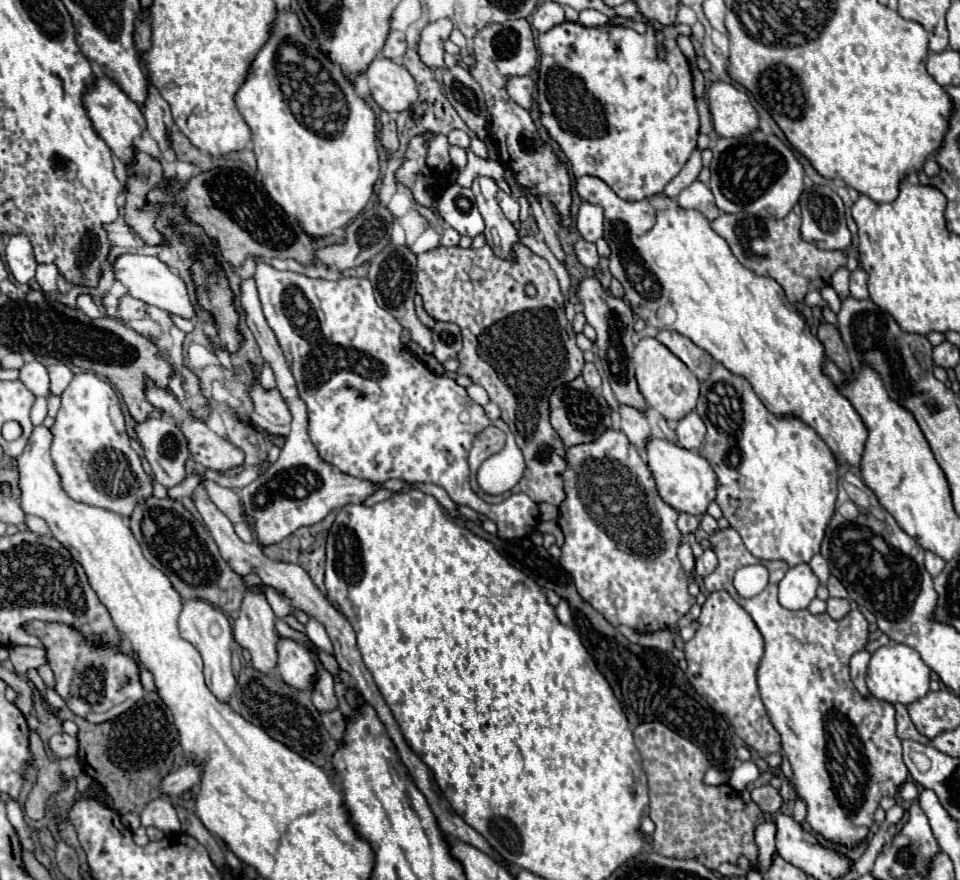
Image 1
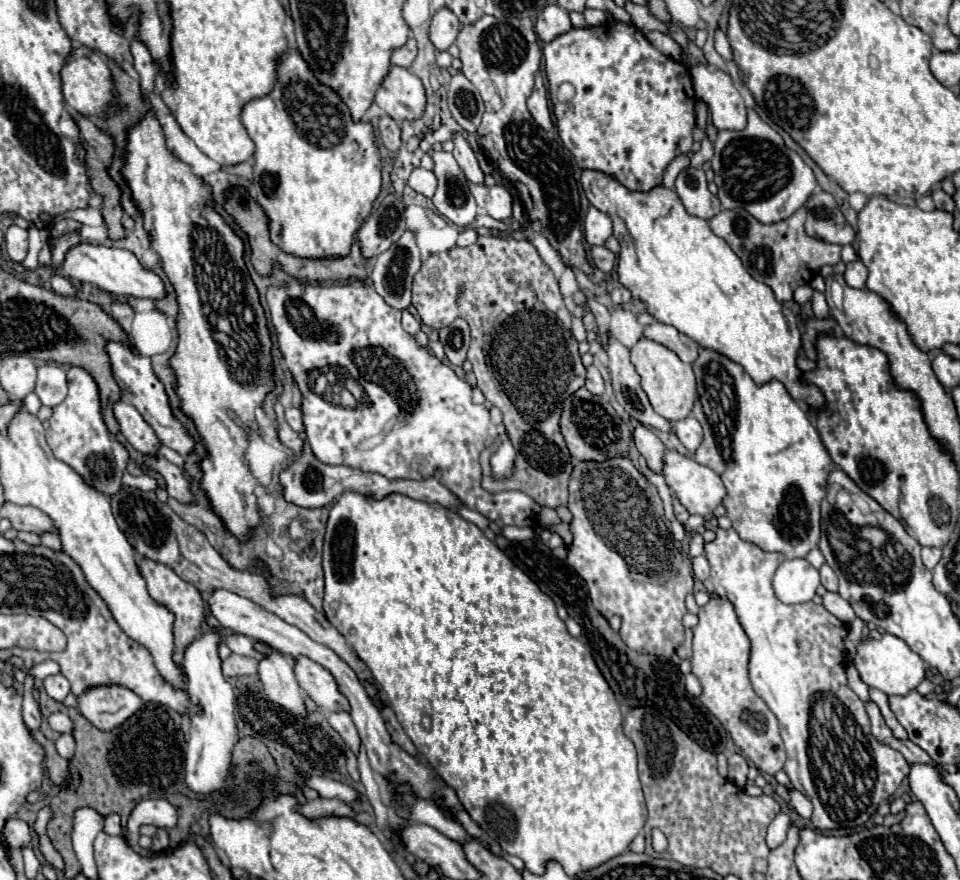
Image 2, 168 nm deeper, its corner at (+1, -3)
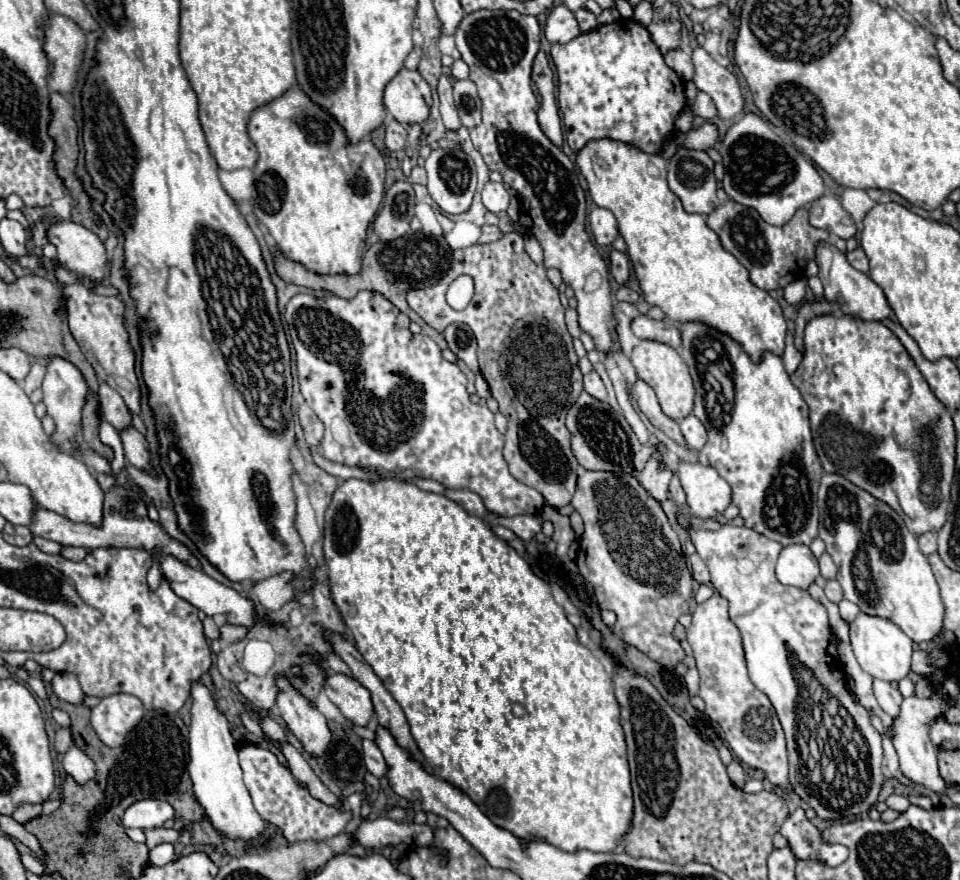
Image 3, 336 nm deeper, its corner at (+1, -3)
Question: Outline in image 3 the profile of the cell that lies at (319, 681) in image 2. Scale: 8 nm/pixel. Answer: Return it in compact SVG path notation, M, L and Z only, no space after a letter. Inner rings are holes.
M331 674L325 682L325 694L355 726L369 724L373 716L371 692L365 686L361 686L355 678L343 674Z

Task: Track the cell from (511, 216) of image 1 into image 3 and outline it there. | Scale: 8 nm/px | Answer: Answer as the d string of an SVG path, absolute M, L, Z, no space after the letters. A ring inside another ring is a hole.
M487 182L483 188L483 204L487 210L499 214L509 206L509 192L501 182Z

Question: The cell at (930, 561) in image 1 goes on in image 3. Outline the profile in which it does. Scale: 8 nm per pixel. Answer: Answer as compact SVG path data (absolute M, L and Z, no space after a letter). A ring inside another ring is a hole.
M925 532L919 536L919 548L923 554L931 554L937 550L937 534L935 532Z

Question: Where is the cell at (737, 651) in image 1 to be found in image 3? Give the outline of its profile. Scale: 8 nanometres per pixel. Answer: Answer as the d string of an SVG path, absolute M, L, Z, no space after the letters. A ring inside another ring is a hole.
M717 592L703 604L697 604L695 612L693 612L693 622L687 628L687 642L693 648L695 660L697 660L697 670L701 676L701 692L699 696L705 702L705 714L717 722L723 732L725 732L725 740L733 750L733 756L747 764L749 768L759 768L765 770L767 780L787 792L791 792L791 784L787 778L787 750L785 750L785 736L783 736L783 728L779 724L779 718L775 714L773 704L769 702L769 698L757 690L747 674L747 666L745 666L745 658L743 658L743 646L741 646L741 634L737 630L737 626L729 620L727 614L727 600L723 596L719 596Z

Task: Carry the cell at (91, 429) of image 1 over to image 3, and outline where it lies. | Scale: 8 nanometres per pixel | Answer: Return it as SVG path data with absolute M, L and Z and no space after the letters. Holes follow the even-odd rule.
M53 356L49 358L47 364L47 374L43 380L43 402L47 406L47 414L55 420L57 430L53 434L53 442L63 450L63 452L73 452L73 448L77 448L75 442L75 432L81 428L81 408L85 404L85 396L87 396L87 384L81 376L81 372L67 360Z

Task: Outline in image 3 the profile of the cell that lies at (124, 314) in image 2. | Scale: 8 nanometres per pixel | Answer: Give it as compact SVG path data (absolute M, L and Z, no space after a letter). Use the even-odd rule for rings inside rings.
M83 284L63 286L63 306L69 322L69 330L75 342L81 346L87 362L93 366L99 380L115 388L125 400L127 408L139 414L139 384L135 376L135 356L129 346L129 336L123 324L123 302L117 296L97 296Z

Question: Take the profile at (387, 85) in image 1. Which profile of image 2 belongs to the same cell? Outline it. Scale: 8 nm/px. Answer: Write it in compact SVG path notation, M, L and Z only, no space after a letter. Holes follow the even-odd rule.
M391 66L375 92L375 102L397 122L417 120L425 110L425 90L413 72Z

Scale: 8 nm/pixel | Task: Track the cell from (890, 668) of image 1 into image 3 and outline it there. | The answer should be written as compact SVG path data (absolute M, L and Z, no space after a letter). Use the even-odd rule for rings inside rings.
M859 612L857 618L853 622L849 622L849 640L851 640L853 652L857 656L857 662L873 678L895 682L909 674L913 642L895 622L881 618L881 616L869 616L869 614Z

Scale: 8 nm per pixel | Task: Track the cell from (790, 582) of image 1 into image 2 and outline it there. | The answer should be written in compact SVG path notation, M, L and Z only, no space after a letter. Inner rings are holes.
M803 558L785 560L773 576L775 596L785 604L803 604L813 600L817 586L819 572Z

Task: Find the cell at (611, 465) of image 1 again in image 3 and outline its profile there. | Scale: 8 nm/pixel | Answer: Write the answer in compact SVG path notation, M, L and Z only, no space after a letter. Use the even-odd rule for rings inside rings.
M579 470L571 504L585 522L585 534L579 542L585 562L579 566L579 572L593 586L599 608L617 614L613 626L615 636L661 666L675 668L685 658L685 652L671 636L671 630L679 616L689 612L691 600L691 596L683 600L683 596L675 594L691 594L693 578L679 538L669 526L661 504L655 504L633 476L591 470ZM663 596L671 596L671 600L657 600ZM633 600L637 602L631 604Z

